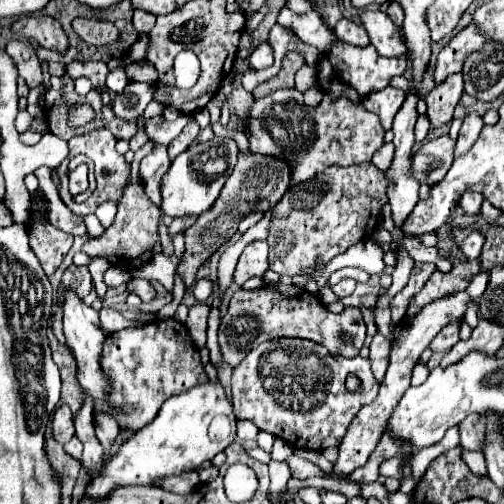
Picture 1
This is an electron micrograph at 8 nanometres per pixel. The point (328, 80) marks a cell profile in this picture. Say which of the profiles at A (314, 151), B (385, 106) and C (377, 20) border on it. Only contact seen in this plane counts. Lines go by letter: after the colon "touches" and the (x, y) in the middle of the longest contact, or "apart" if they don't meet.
A: touches (341, 96)
B: touches (375, 91)
C: touches (386, 56)

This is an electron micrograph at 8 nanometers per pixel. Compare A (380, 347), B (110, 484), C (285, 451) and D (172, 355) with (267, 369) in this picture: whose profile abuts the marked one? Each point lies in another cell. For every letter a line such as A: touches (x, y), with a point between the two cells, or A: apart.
A: touches (371, 371)
B: touches (234, 412)
C: touches (285, 441)
D: apart

